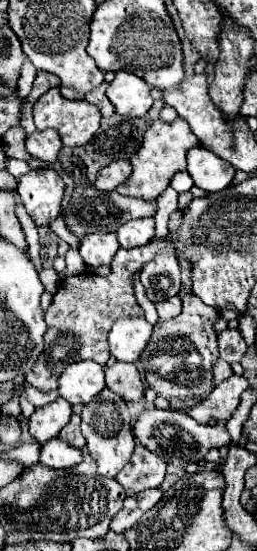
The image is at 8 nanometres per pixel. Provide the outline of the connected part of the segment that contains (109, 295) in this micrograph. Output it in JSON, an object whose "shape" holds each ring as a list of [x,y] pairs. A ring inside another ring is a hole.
{"shape":[[[157,239],[143,247],[135,249],[119,249],[111,261],[111,273],[107,277],[95,273],[81,273],[61,281],[57,293],[49,309],[45,311],[45,349],[39,355],[35,367],[25,375],[27,383],[35,389],[47,393],[57,389],[57,379],[65,371],[67,365],[91,359],[99,365],[105,365],[109,359],[109,343],[107,333],[113,321],[119,317],[143,317],[143,309],[139,307],[133,293],[133,273],[139,271],[145,261],[157,255]]]}

